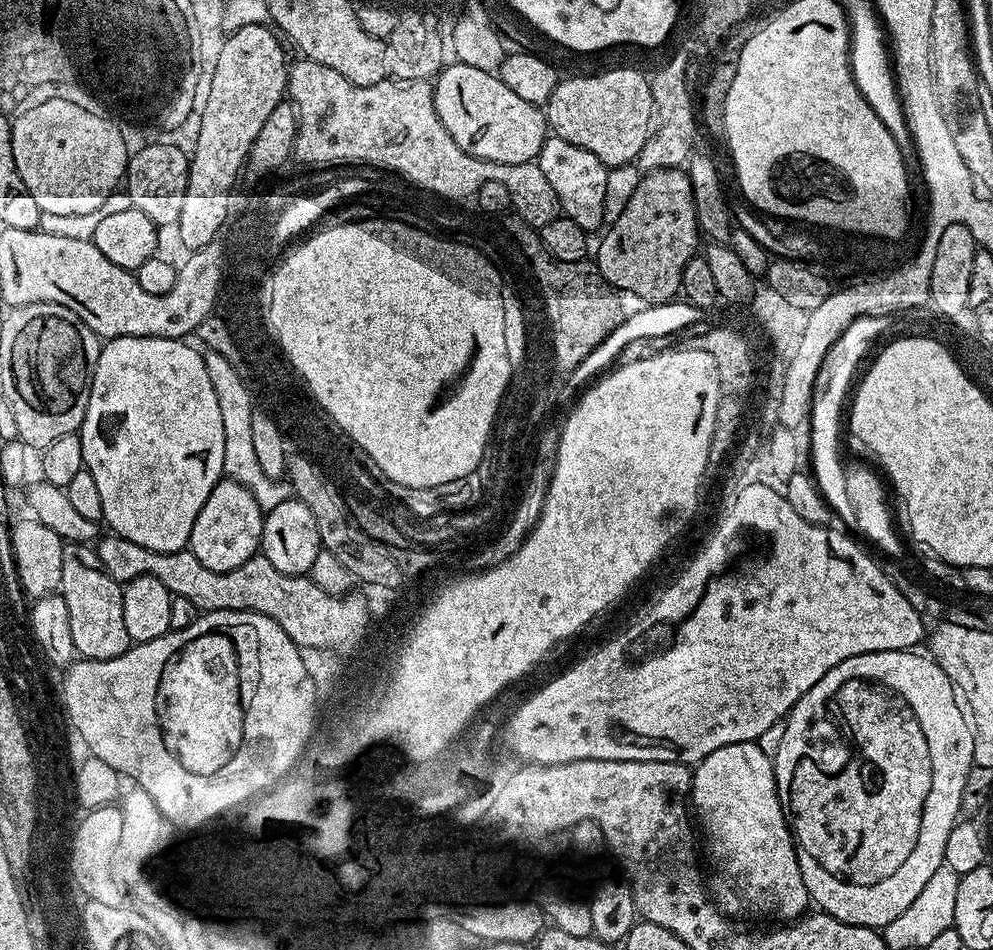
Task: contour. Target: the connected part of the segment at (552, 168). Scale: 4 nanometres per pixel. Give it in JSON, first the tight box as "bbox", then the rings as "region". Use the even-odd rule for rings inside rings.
{"bbox":[538,135,607,233],"region":[[[554,135],[545,139],[538,163],[558,198],[561,213],[578,222],[578,226],[582,226],[585,232],[595,233],[595,228],[605,223],[607,166],[594,158],[590,150],[582,150],[582,146],[574,146],[574,142],[566,142]]]}

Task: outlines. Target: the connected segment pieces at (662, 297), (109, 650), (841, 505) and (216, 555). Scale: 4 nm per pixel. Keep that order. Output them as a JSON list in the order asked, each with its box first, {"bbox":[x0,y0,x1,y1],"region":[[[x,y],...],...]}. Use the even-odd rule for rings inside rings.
[{"bbox":[594,168,698,301],"region":[[[663,168],[647,173],[626,202],[626,210],[609,228],[594,257],[600,275],[621,293],[644,299],[641,301],[671,301],[680,292],[686,262],[698,252],[696,203],[687,171]]]},{"bbox":[58,543,133,660],"region":[[[65,543],[58,595],[66,602],[73,646],[83,659],[113,660],[127,652],[133,643],[130,634],[126,634],[126,622],[122,618],[123,593],[121,581],[100,567],[95,547]]]},{"bbox":[810,368,854,521],"region":[[[836,368],[836,372],[824,372],[824,380],[820,380],[820,400],[812,400],[812,409],[811,409],[811,415],[810,415],[810,425],[812,424],[812,468],[811,471],[814,473],[814,479],[816,481],[816,484],[820,488],[820,493],[823,494],[825,502],[828,503],[832,507],[833,512],[836,513],[837,517],[842,521],[843,518],[846,516],[852,516],[854,513],[854,506],[851,504],[851,500],[849,499],[848,495],[848,477],[846,475],[846,469],[844,470],[843,466],[840,465],[840,411],[845,411],[846,408],[846,400],[844,404],[844,398],[847,396],[849,397],[850,389],[853,387],[854,384],[854,377],[850,375],[848,372],[848,368]]]},{"bbox":[188,478,265,572],"region":[[[229,478],[221,479],[214,486],[210,498],[206,498],[206,506],[202,506],[194,522],[188,548],[198,558],[198,562],[202,562],[202,566],[215,572],[229,572],[257,555],[264,518],[265,513],[246,485]]]}]

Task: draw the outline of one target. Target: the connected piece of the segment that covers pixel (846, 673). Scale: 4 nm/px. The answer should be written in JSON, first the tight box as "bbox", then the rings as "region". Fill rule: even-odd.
{"bbox":[774,650,974,929],"region":[[[916,650],[871,652],[846,658],[846,662],[834,666],[834,670],[824,675],[788,713],[776,756],[774,752],[776,792],[786,805],[786,819],[811,903],[827,916],[854,926],[884,929],[887,924],[894,922],[894,918],[898,918],[898,914],[902,914],[902,910],[908,909],[918,894],[922,894],[934,870],[945,864],[946,838],[950,838],[950,830],[961,819],[962,786],[966,786],[966,774],[974,766],[972,726],[958,699],[957,689],[935,660],[927,655],[919,656],[918,653]]]}

